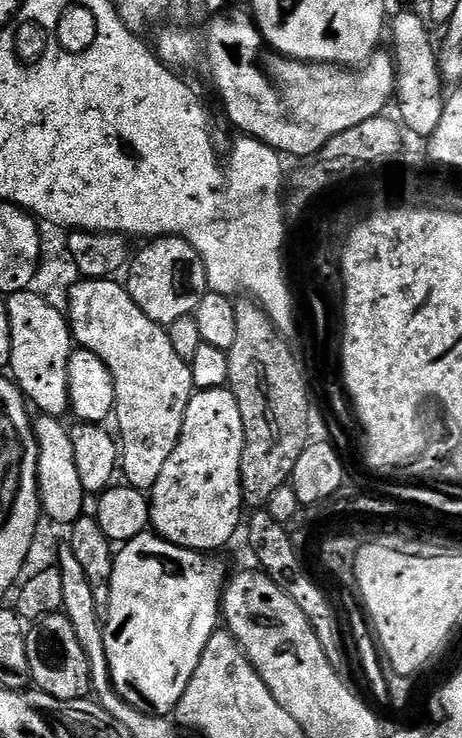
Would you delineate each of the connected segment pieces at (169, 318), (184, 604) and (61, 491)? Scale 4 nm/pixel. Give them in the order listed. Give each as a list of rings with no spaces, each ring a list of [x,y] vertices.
[[[165,234],[153,239],[140,253],[131,257],[127,265],[128,280],[126,287],[130,298],[138,302],[142,314],[146,314],[154,322],[162,325],[178,322],[178,318],[193,315],[202,302],[202,298],[209,292],[206,266],[194,246],[180,236]]]
[[[152,530],[139,532],[135,540],[121,548],[124,549],[119,549],[112,561],[110,610],[102,624],[112,686],[130,706],[167,717],[175,713],[186,686],[190,686],[190,678],[194,678],[194,670],[198,670],[206,642],[218,631],[226,575],[216,558],[205,559],[201,553],[160,539]]]
[[[37,415],[34,420],[36,441],[40,447],[38,454],[38,482],[40,483],[40,507],[47,519],[54,521],[59,526],[71,526],[85,515],[84,499],[86,493],[82,486],[82,478],[78,478],[78,466],[74,466],[74,446],[69,429],[64,428],[65,421],[55,416]]]

